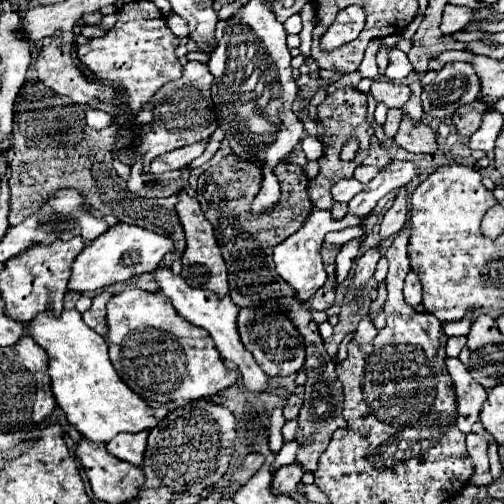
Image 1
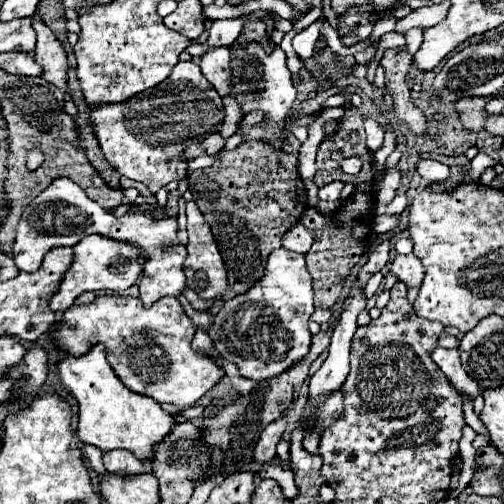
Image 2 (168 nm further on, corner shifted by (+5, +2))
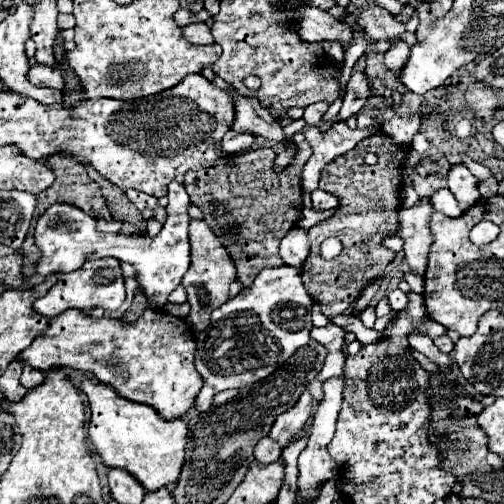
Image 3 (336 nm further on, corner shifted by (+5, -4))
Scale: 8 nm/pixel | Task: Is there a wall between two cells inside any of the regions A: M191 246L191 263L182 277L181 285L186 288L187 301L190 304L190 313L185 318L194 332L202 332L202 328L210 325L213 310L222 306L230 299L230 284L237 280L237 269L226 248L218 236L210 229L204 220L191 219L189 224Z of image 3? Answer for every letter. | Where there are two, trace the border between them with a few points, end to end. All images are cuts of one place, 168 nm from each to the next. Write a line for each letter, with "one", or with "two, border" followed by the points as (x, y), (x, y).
A: one

